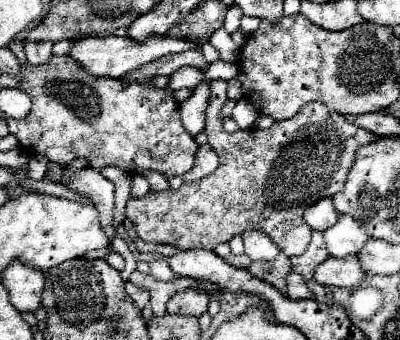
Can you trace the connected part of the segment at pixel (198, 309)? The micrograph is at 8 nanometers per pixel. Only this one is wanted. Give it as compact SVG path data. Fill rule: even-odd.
M184 289L184 291L178 291L170 297L168 313L200 317L202 313L208 311L208 301L210 299L208 299L206 293L196 293L192 289Z

